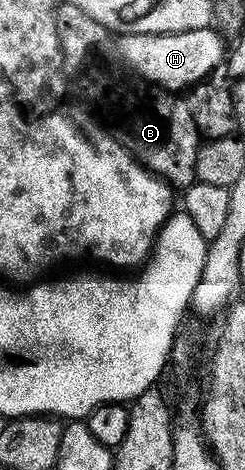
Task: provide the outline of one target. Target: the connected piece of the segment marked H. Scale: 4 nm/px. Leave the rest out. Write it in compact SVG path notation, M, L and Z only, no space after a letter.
M208 26L184 32L166 32L165 34L120 35L117 43L119 52L132 70L145 78L150 84L172 90L190 90L196 84L204 83L218 68L225 64L224 37L214 27Z

